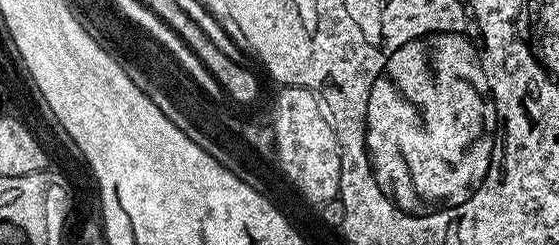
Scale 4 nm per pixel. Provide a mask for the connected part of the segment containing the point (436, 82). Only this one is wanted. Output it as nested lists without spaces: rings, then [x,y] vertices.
[[[426,33],[419,39],[411,39],[407,45],[399,48],[394,55],[385,60],[385,70],[375,81],[371,89],[371,97],[367,101],[367,121],[365,122],[365,144],[369,150],[369,165],[378,188],[386,199],[392,199],[396,206],[405,213],[421,213],[426,209],[444,209],[450,206],[449,187],[480,188],[482,181],[489,174],[493,155],[493,130],[498,130],[499,120],[497,108],[493,106],[493,96],[489,93],[489,79],[485,76],[485,68],[479,62],[479,51],[467,36],[462,33]]]

